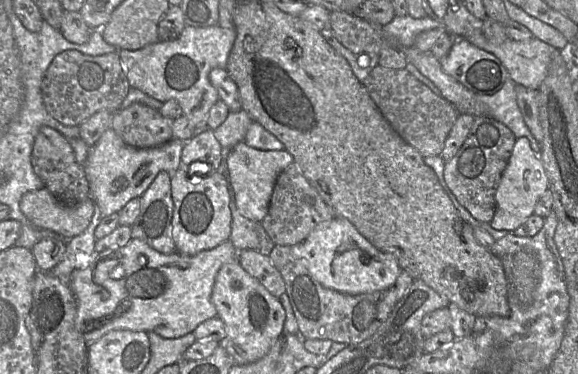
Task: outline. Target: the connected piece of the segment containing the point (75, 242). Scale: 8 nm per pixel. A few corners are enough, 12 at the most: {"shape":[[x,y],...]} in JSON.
{"shape":[[96,205],[89,226],[65,244],[62,260],[49,272],[70,285],[71,274],[97,257]]}

